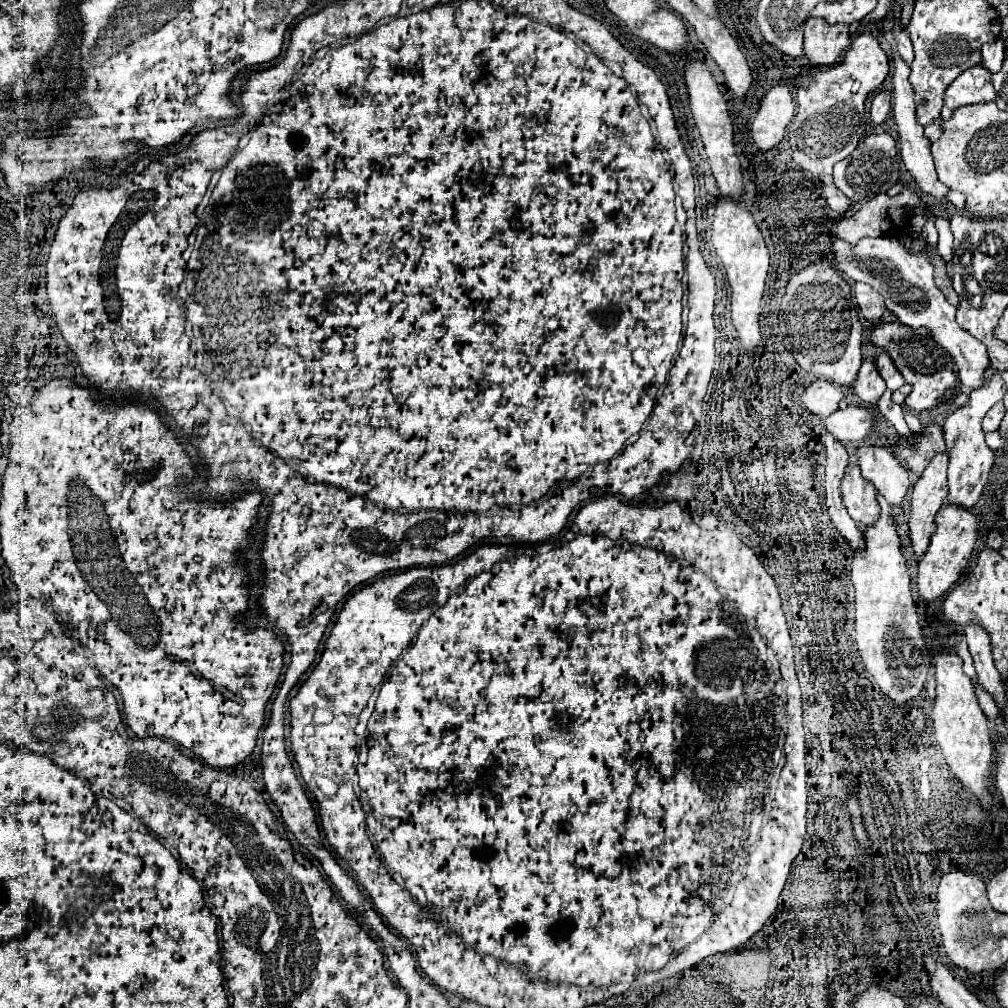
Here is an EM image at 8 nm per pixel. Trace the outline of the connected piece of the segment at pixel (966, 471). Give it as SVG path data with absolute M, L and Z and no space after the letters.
M997 374L985 388L973 390L969 394L969 400L965 406L957 408L951 416L947 416L947 420L943 424L947 452L949 452L949 496L945 498L947 504L959 504L963 508L971 508L979 500L981 490L995 464L995 452L985 442L985 432L981 430L981 420L987 414L987 410L1003 398L1003 394L1005 394L1005 386L1003 386L1001 376Z

